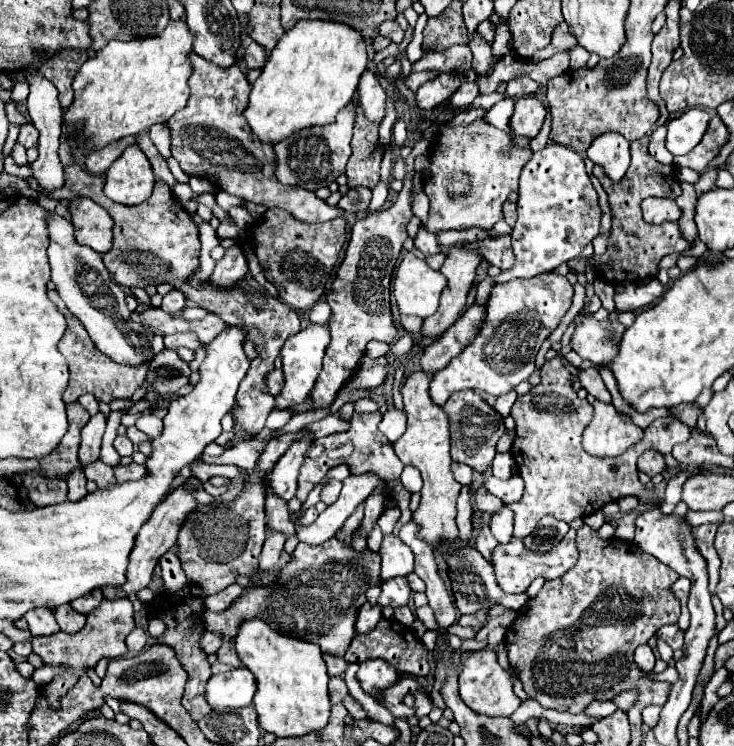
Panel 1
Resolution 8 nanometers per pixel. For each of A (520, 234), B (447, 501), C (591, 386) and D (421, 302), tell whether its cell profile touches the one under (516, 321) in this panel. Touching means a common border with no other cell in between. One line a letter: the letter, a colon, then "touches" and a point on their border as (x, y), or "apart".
A: touches (523, 277)
B: touches (431, 395)
C: apart
D: apart

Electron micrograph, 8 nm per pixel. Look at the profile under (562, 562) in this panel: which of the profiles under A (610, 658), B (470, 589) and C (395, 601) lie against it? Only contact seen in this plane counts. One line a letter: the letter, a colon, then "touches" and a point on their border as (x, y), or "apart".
A: touches (575, 561)
B: touches (499, 584)
C: apart

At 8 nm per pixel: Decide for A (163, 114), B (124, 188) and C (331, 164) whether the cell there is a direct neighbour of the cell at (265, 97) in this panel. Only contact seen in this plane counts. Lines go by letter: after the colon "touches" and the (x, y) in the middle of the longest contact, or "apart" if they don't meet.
A: apart
B: apart
C: touches (318, 125)

